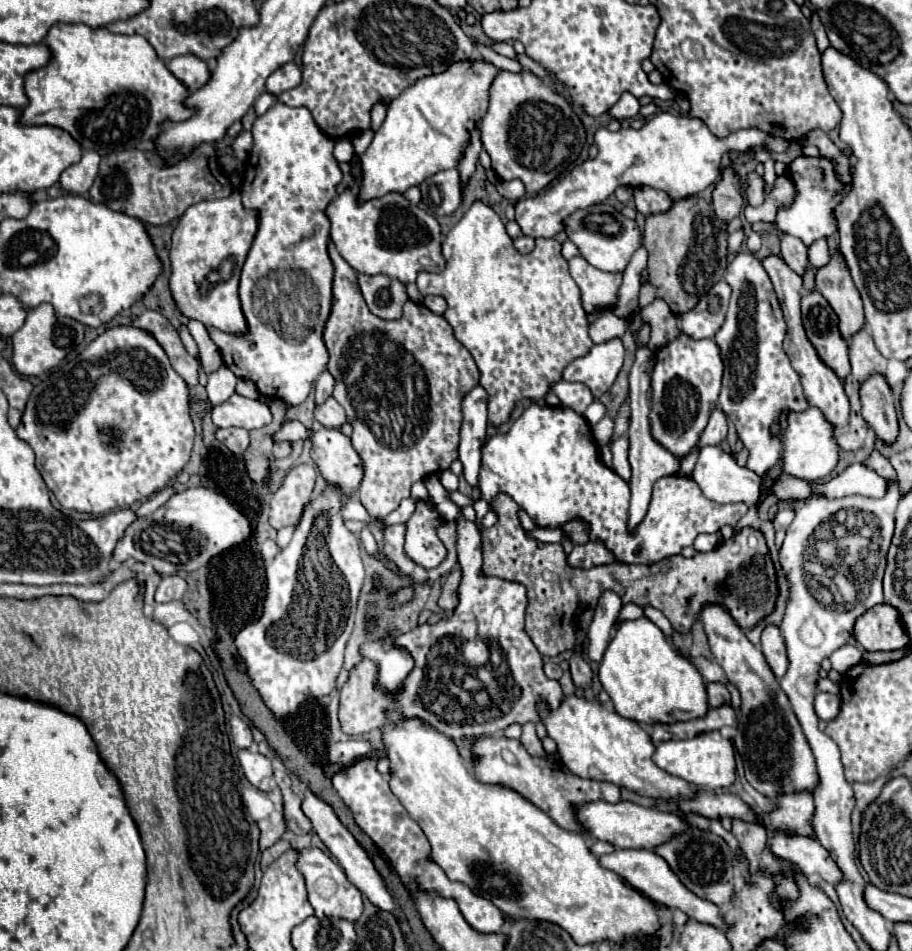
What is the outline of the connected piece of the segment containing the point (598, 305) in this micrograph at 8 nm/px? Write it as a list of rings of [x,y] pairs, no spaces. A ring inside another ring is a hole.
[[[583,257],[569,259],[569,273],[581,289],[581,303],[587,313],[611,309],[617,303],[617,291],[623,273],[607,273],[589,265]]]

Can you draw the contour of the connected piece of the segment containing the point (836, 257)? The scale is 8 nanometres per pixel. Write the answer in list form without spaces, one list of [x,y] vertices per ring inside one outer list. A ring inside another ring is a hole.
[[[841,251],[831,253],[829,263],[817,269],[815,275],[817,291],[829,301],[839,317],[839,329],[845,339],[863,329],[865,315],[859,291],[853,285],[849,275],[849,267],[841,255]]]

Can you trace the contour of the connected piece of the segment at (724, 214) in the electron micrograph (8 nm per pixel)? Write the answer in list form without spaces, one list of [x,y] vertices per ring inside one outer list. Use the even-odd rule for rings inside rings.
[[[727,167],[723,171],[721,183],[713,191],[713,209],[715,209],[715,215],[723,223],[729,223],[731,219],[735,219],[739,215],[741,207],[743,207],[741,185],[739,185],[733,169]]]

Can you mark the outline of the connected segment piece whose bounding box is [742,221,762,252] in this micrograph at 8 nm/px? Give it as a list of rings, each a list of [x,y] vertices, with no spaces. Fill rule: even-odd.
[[[745,221],[743,222],[743,228],[745,231],[745,235],[746,235],[746,244],[748,246],[748,248],[753,251],[756,252],[760,249],[761,247],[761,235],[762,232],[754,232],[751,229],[751,225],[747,224]]]

